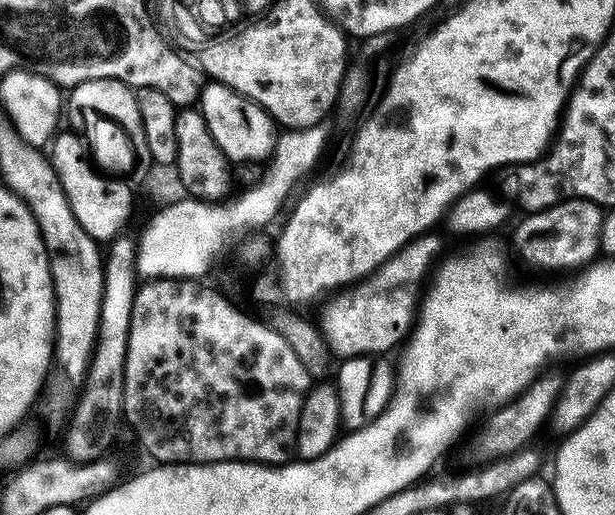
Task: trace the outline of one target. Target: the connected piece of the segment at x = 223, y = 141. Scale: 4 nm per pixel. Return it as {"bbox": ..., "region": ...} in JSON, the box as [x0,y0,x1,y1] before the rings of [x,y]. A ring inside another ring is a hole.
{"bbox":[197,80,276,163],"region":[[[211,80],[199,91],[197,106],[205,120],[207,131],[213,136],[223,155],[232,163],[259,161],[262,163],[274,154],[276,123],[271,115],[251,98],[239,94],[225,84]]]}

